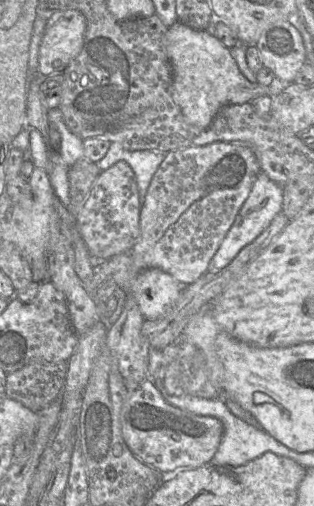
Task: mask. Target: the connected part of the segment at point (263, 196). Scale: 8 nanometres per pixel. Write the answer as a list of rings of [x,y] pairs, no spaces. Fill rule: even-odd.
[[[260,172],[232,226],[212,257],[207,272],[216,273],[227,267],[245,246],[253,242],[270,225],[274,217],[281,212],[282,202],[283,187],[272,181],[265,173]]]

